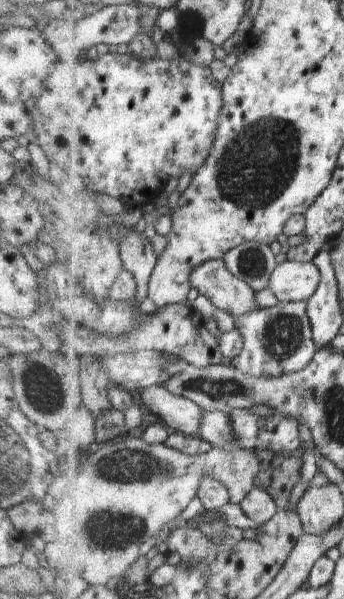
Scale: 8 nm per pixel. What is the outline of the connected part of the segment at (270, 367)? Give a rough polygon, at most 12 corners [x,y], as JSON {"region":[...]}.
{"region":[[309,301],[237,319],[251,376],[300,372],[320,350]]}

